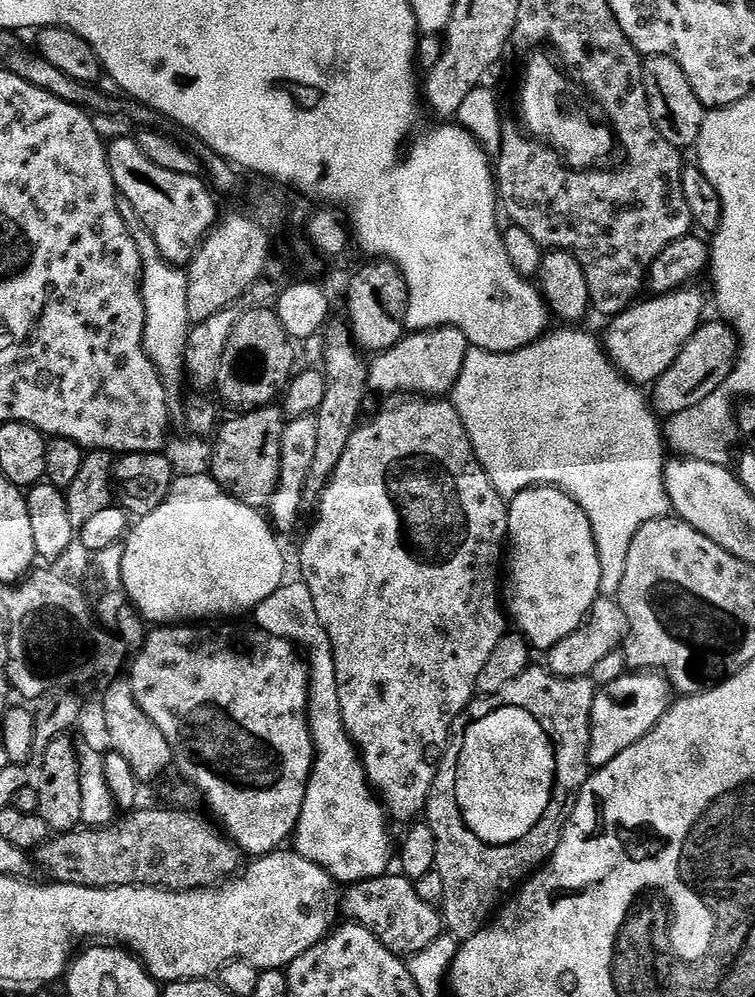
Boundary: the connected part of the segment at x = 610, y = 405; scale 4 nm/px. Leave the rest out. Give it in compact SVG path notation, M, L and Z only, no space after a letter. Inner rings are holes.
M576 326L561 327L561 332L555 330L535 340L530 346L519 348L517 352L484 352L481 348L472 348L469 351L466 362L462 366L462 374L450 393L453 406L458 410L458 418L462 418L462 426L466 426L466 434L472 443L472 449L476 452L478 462L486 470L494 490L505 498L511 498L527 488L547 486L561 488L590 518L590 526L594 530L594 542L598 546L598 562L602 566L602 582L600 583L600 595L604 598L619 597L622 578L626 575L626 557L630 555L630 542L634 542L634 534L646 526L646 522L661 520L663 516L673 511L671 499L667 494L664 484L664 468L666 463L666 441L662 431L661 421L654 411L649 397L644 396L639 387L633 384L627 376L613 363L611 355L588 332L579 332Z

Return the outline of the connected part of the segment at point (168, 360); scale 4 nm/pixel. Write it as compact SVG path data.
M140 226L134 232L138 252L144 263L145 277L140 293L146 306L146 330L144 331L144 349L146 350L158 374L168 391L168 411L171 423L180 425L185 421L186 408L180 402L180 386L185 383L186 373L183 359L177 358L188 344L190 321L188 319L188 273L183 267L173 266L162 258L154 238L147 228Z

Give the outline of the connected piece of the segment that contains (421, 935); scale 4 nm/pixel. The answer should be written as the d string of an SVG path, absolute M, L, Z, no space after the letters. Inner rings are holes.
M385 874L347 885L342 892L342 912L349 921L361 924L386 950L407 958L426 950L445 931L446 925L437 905L418 898L415 883L403 874Z

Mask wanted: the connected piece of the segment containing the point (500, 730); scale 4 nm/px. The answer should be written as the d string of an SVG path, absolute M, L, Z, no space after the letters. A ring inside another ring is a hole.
M492 712L468 728L459 795L468 821L484 840L506 841L524 835L543 812L552 780L552 753L544 732L524 712Z

